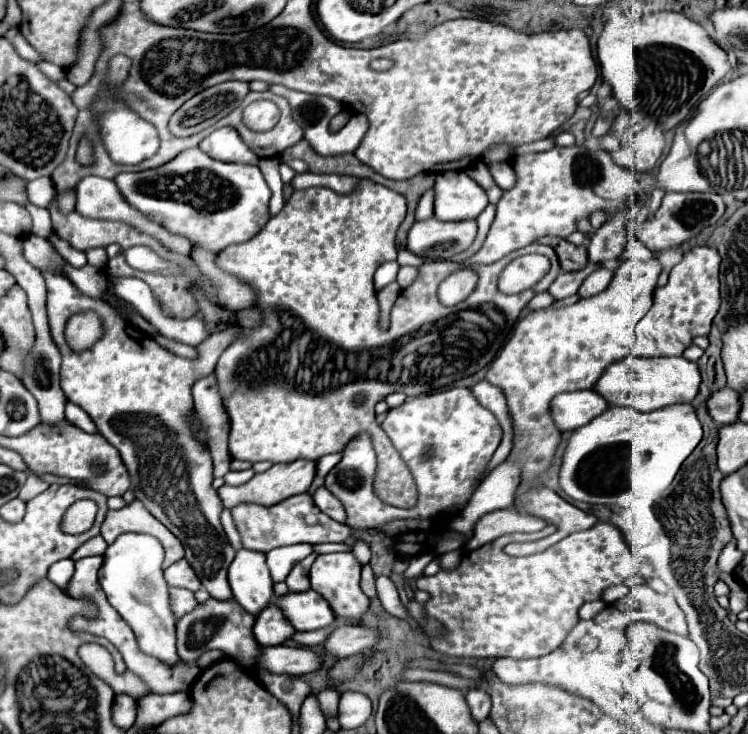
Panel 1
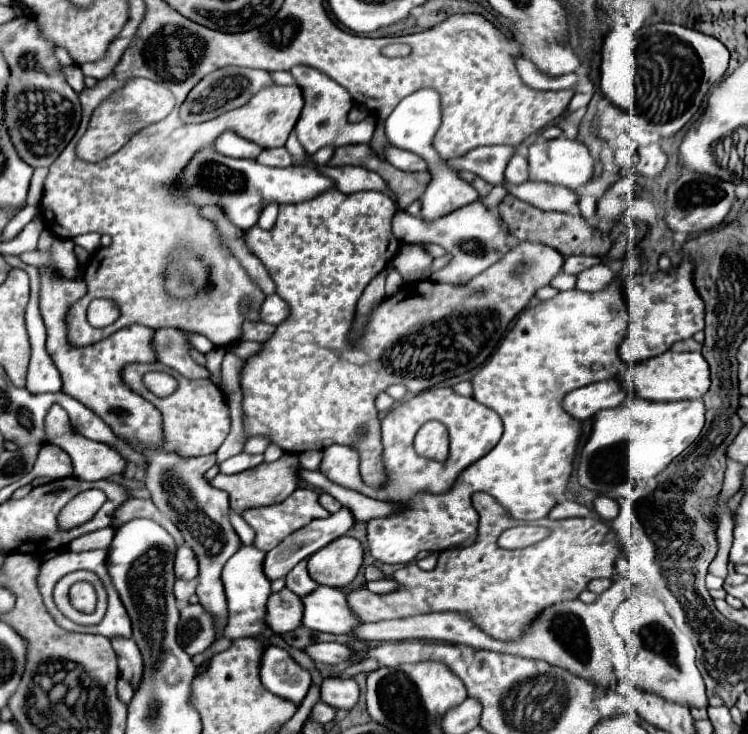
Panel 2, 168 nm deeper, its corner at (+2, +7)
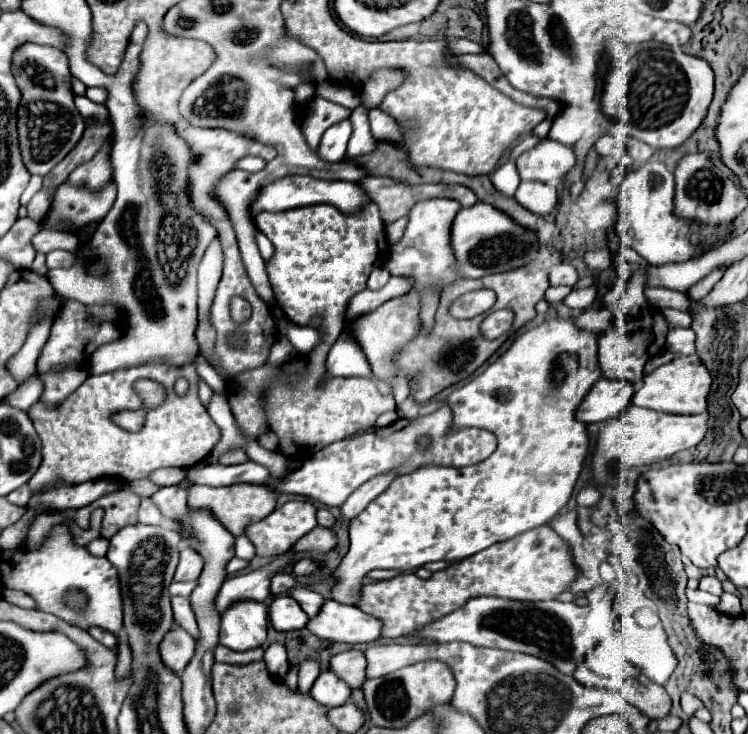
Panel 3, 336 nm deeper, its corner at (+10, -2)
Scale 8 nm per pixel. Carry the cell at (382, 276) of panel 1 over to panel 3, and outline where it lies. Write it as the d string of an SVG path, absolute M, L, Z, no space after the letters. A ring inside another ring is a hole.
M346 323L342 335L336 339L336 343L328 353L328 359L326 359L328 375L330 377L350 377L350 375L366 377L366 379L372 379L382 393L388 393L390 391L388 385L372 375L372 369L368 367L366 361L368 359L364 359L360 347L356 347L356 343L348 339L348 323Z

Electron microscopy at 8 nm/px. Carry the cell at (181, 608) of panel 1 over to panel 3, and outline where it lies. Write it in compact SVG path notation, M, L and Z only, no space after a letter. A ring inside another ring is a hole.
M188 581L188 583L172 583L170 585L170 595L182 595L182 597L188 597L196 587L196 581Z

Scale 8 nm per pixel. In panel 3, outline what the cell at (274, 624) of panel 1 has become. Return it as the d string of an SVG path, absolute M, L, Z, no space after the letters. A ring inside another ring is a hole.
M280 595L276 597L270 607L268 607L268 617L270 623L276 631L294 631L294 629L302 629L308 621L308 615L300 609L300 605L288 597L288 595Z

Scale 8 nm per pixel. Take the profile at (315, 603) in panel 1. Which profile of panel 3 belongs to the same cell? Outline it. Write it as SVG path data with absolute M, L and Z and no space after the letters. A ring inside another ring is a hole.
M326 599L318 615L308 621L308 631L320 639L340 643L372 643L380 637L382 623L372 615L362 613L354 605L342 605Z

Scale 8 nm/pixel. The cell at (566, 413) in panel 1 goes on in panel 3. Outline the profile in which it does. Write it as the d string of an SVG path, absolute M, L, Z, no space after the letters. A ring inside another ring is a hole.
M602 377L600 381L596 381L596 385L588 391L584 401L576 409L576 419L582 423L608 421L630 405L632 395L632 383Z

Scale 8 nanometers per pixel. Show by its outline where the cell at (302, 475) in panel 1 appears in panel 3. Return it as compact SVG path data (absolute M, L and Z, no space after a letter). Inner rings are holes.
M240 483L236 487L206 487L206 485L192 485L188 489L188 507L208 507L216 519L234 535L242 535L244 527L268 517L276 509L278 493L272 487L256 487L250 483Z

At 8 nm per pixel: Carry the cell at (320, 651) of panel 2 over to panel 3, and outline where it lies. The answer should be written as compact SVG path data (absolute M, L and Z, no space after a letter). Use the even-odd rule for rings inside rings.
M344 651L330 657L330 671L334 671L342 681L346 681L352 689L360 689L366 675L364 675L366 659L362 651Z

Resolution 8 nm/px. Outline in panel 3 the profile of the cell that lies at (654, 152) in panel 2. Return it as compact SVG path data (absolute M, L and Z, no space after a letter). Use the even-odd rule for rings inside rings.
M648 161L638 169L628 171L616 197L620 211L616 231L620 239L648 263L656 263L656 267L660 263L680 263L684 259L690 259L700 247L698 243L718 241L730 231L728 223L722 223L718 227L700 227L696 223L688 223L672 215L672 197L674 197L674 175L660 161Z

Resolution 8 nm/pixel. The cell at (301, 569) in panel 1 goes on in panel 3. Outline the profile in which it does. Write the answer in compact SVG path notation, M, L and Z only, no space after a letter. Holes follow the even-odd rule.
M296 587L296 589L290 593L290 597L296 599L296 601L300 603L302 611L308 613L310 617L314 617L314 615L318 613L318 609L322 607L322 603L324 603L324 597L322 597L322 595L314 593L314 591L306 589L306 587Z

